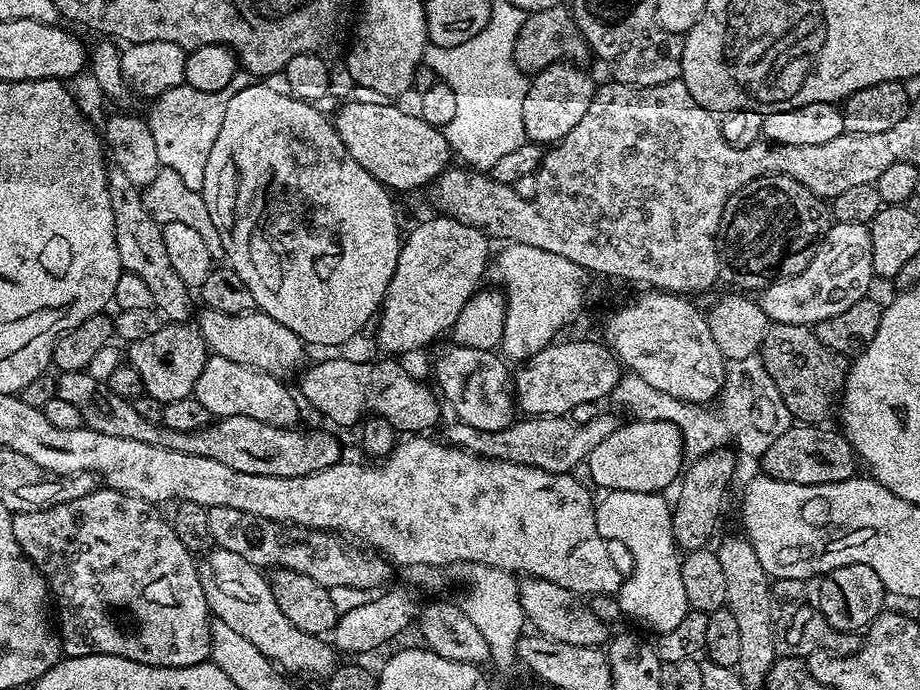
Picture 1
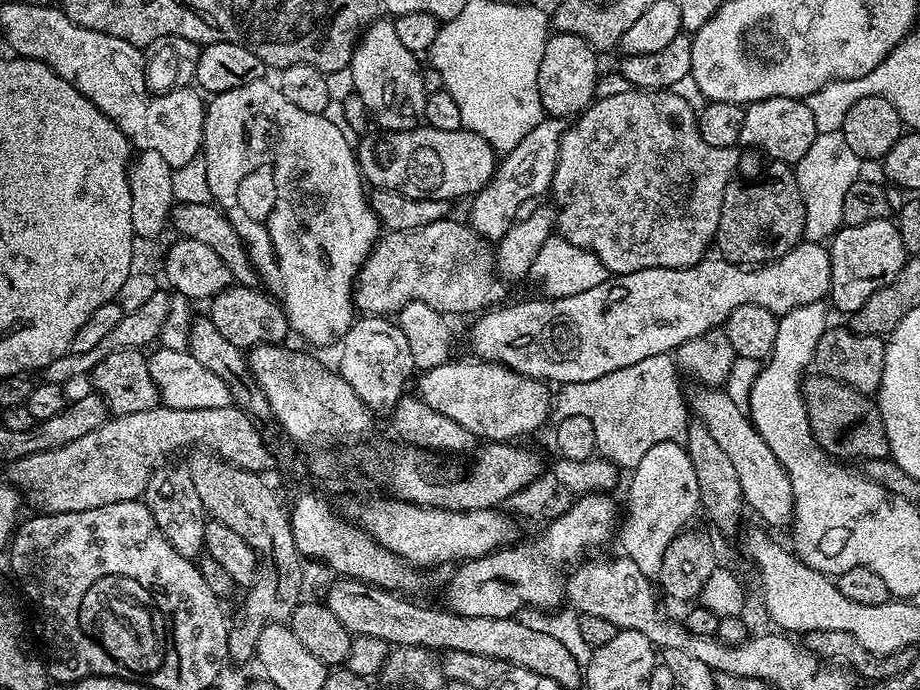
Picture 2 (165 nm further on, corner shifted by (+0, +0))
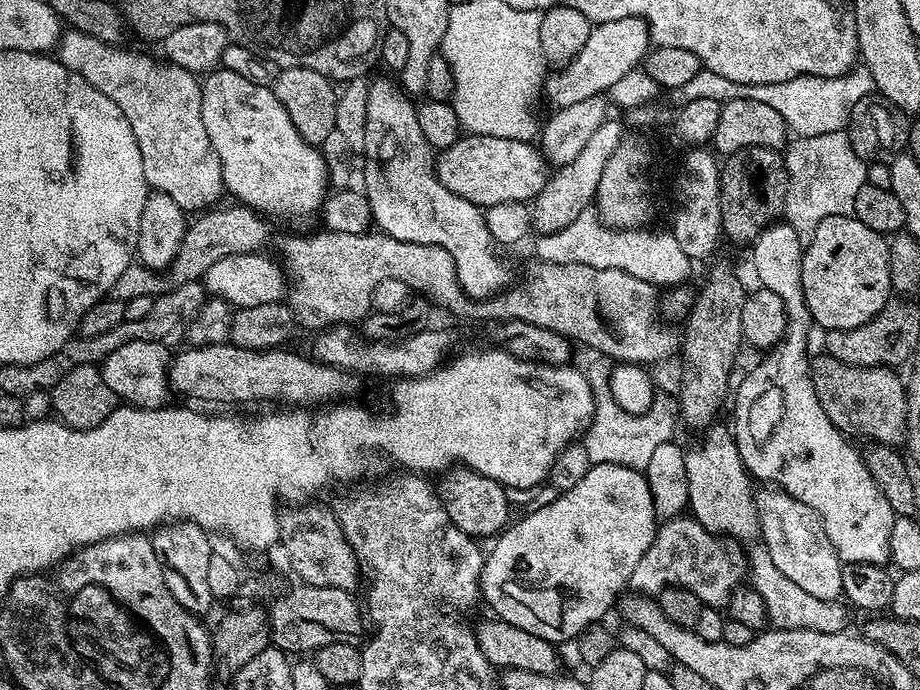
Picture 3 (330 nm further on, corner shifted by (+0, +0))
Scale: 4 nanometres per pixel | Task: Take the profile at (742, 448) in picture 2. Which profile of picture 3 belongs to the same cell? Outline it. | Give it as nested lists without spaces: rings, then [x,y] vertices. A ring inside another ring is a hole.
[[[760,486],[755,489],[756,509],[760,523],[759,539],[763,547],[768,549],[770,558],[790,582],[795,582],[806,594],[814,594],[814,598],[839,601],[844,595],[842,590],[842,561],[840,555],[834,550],[830,538],[824,529],[824,520],[806,502],[795,500],[788,492],[775,486]]]

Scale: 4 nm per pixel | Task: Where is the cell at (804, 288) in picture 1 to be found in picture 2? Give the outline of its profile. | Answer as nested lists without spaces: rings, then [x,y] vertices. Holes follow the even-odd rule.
[[[801,242],[795,248],[791,248],[780,260],[773,260],[771,264],[762,264],[749,268],[739,264],[732,264],[729,260],[723,258],[715,259],[705,258],[699,264],[695,264],[689,268],[651,268],[650,270],[612,274],[598,286],[590,286],[573,296],[539,298],[540,300],[520,300],[517,304],[505,303],[503,306],[493,307],[476,318],[478,319],[476,325],[473,326],[472,333],[468,336],[468,344],[472,347],[471,355],[477,360],[498,363],[503,367],[511,368],[518,375],[551,382],[556,386],[574,382],[590,382],[592,379],[602,378],[603,375],[608,375],[612,371],[622,370],[623,368],[632,369],[643,365],[645,360],[652,355],[671,353],[673,350],[683,346],[688,340],[693,340],[702,334],[719,329],[724,321],[728,319],[730,313],[740,304],[757,304],[771,312],[783,314],[795,308],[804,307],[807,304],[821,303],[832,291],[832,254],[823,243]]]

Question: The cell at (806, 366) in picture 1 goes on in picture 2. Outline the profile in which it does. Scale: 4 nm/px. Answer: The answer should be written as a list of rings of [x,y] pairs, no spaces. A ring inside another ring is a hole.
[[[819,374],[809,375],[803,381],[802,391],[806,414],[812,427],[812,437],[829,457],[842,456],[863,462],[882,460],[889,455],[888,439],[880,412],[876,409],[875,399],[869,398],[857,388]]]

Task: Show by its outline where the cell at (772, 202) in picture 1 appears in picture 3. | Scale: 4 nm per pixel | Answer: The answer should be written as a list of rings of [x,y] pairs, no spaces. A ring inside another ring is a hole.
[[[743,148],[723,161],[720,174],[720,227],[736,244],[751,245],[770,225],[784,216],[788,172],[785,157],[777,149]]]

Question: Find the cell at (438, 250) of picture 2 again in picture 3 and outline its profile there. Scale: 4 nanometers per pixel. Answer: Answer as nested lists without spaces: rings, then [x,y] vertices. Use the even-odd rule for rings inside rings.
[[[379,230],[360,234],[319,231],[313,236],[292,236],[284,244],[282,267],[290,285],[286,292],[286,303],[296,315],[297,325],[301,329],[323,330],[334,328],[337,324],[352,326],[363,321],[364,317],[373,311],[372,295],[378,284],[386,282],[388,278],[398,278],[398,282],[406,282],[406,286],[413,293],[421,292],[422,295],[429,296],[434,303],[449,308],[456,316],[469,316],[472,320],[496,320],[495,322],[521,320],[527,324],[542,326],[569,341],[581,340],[582,343],[589,344],[594,350],[593,353],[607,357],[612,362],[653,366],[652,364],[660,364],[663,360],[670,359],[675,352],[677,355],[682,348],[681,333],[677,329],[675,332],[668,325],[671,323],[662,315],[661,289],[642,278],[634,278],[634,274],[626,274],[626,270],[536,262],[520,285],[517,283],[488,300],[472,300],[462,290],[454,258],[438,246],[398,242],[398,238],[385,236]]]

